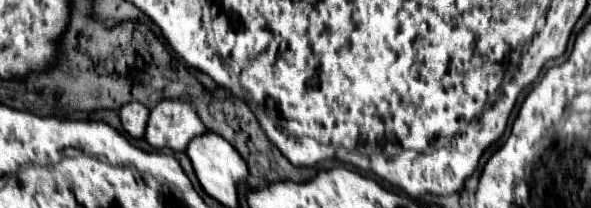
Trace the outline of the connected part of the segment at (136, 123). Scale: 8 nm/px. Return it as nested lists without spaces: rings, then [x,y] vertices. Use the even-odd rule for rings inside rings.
[[[139,102],[125,104],[125,106],[119,110],[119,118],[121,118],[123,130],[125,130],[131,138],[141,138],[141,136],[143,136],[145,126],[147,126],[147,116],[149,116],[149,110],[147,110],[143,104],[139,104]]]

